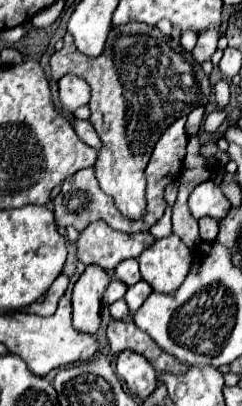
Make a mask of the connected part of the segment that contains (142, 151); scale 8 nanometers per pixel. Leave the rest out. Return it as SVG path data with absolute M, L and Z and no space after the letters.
M127 23L123 27L113 27L107 37L105 51L99 57L87 57L77 51L73 45L71 35L67 33L63 39L63 49L51 55L51 77L63 77L67 73L85 79L91 87L91 125L99 133L103 141L103 149L99 151L95 171L97 181L105 195L115 199L117 209L127 219L143 219L147 213L147 199L145 199L145 167L151 159L153 147L163 131L177 121L179 117L187 115L197 105L207 105L211 99L211 85L209 77L203 73L201 65L195 63L191 53L183 51L183 47L173 41L165 39L165 35L157 27L147 27L145 23Z

